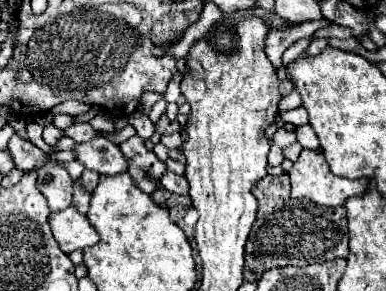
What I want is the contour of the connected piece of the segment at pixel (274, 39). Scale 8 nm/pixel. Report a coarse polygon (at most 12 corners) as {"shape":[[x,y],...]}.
{"shape":[[328,20],[300,22],[272,28],[266,54],[274,68],[282,54],[300,38],[328,26]]}

